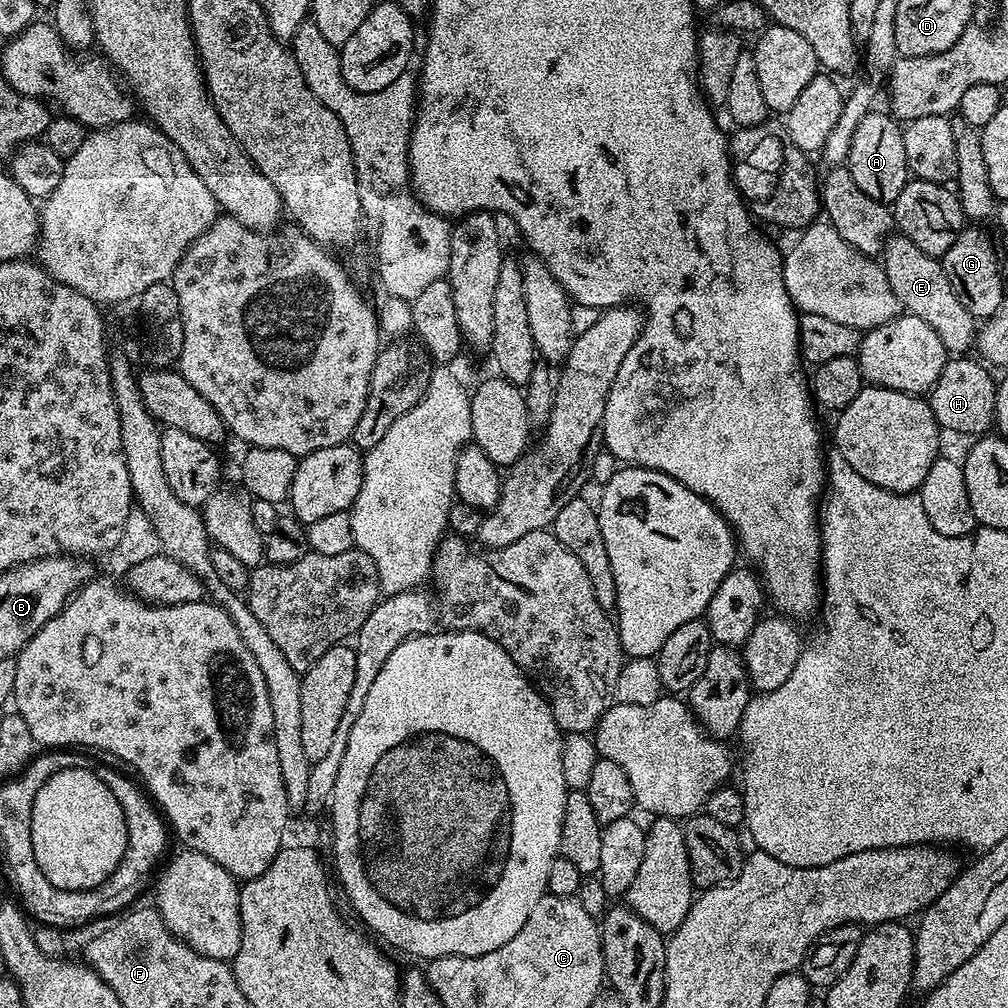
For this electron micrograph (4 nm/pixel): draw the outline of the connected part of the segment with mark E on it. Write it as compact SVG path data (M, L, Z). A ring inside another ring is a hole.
M893 234L884 242L882 267L886 282L890 282L890 290L894 290L901 309L909 316L922 318L926 326L932 327L950 354L967 353L964 351L975 345L977 317L970 315L966 306L958 302L958 294L952 292L950 278L946 278L943 263L937 257L918 250L918 246L903 234Z

